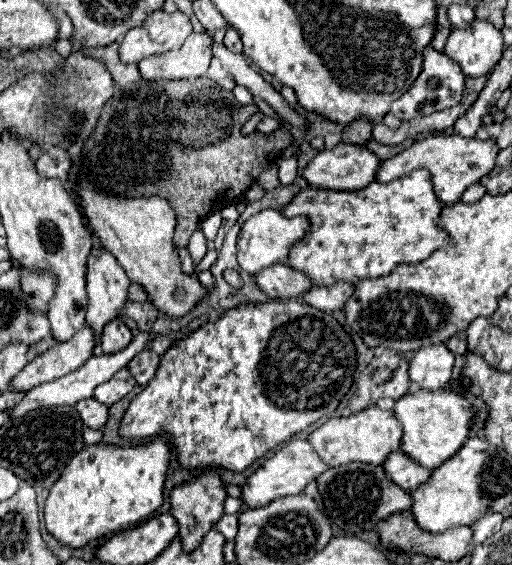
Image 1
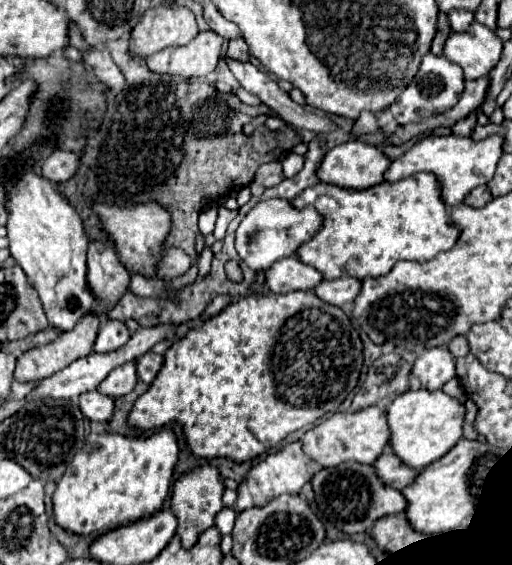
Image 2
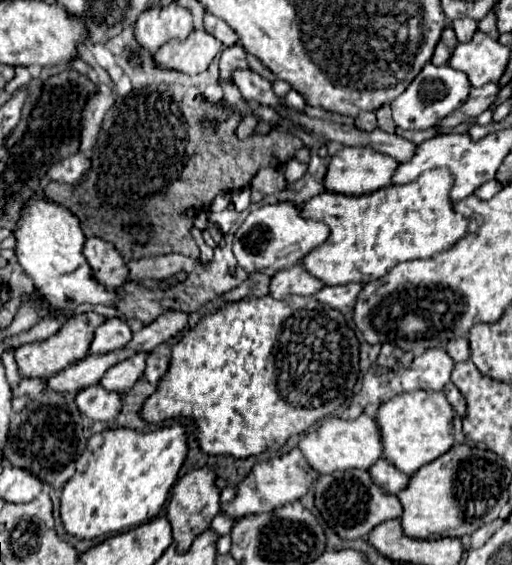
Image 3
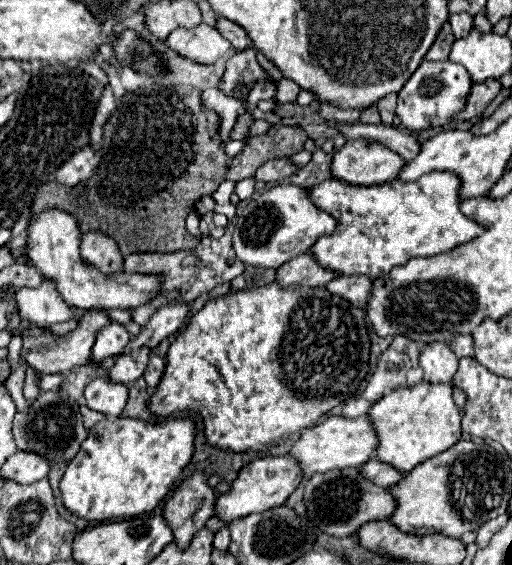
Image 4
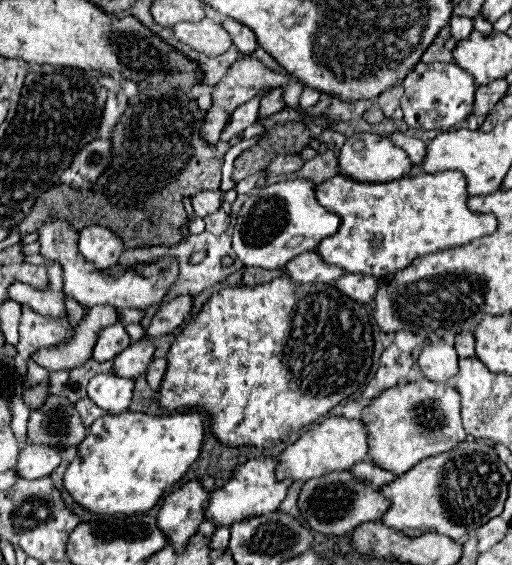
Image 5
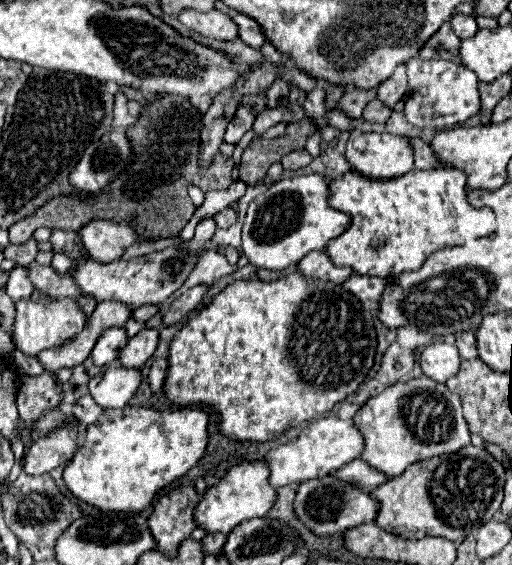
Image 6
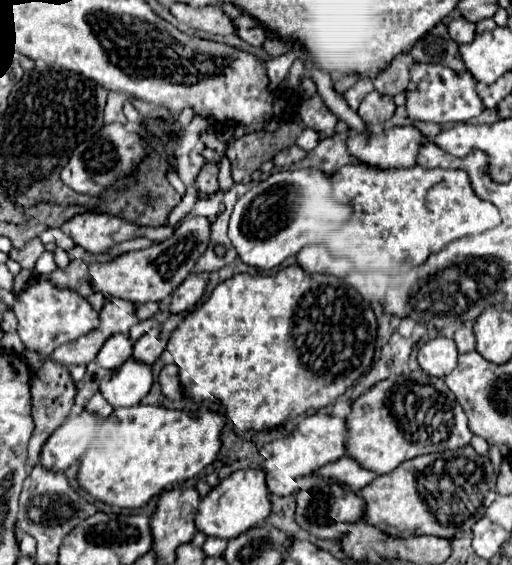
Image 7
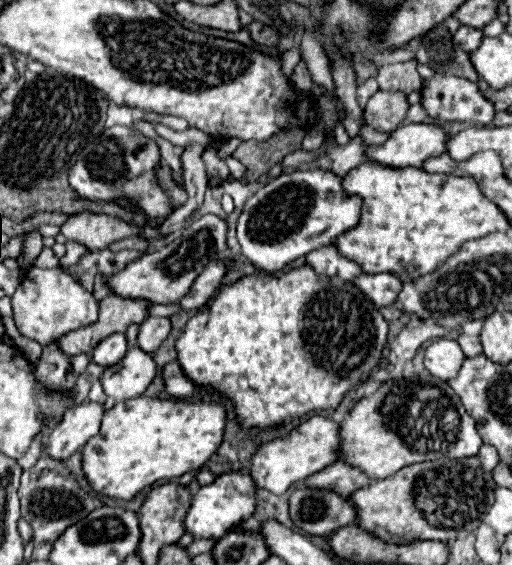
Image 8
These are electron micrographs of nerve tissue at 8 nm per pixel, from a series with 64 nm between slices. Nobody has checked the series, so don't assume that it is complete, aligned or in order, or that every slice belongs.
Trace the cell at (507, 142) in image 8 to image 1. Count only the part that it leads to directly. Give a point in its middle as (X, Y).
(456, 163)

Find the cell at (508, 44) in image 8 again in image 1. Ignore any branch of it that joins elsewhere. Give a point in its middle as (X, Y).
(477, 49)

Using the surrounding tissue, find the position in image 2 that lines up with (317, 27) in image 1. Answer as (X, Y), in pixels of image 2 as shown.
(323, 28)

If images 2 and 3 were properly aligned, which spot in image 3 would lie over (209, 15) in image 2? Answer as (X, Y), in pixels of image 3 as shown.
(203, 17)

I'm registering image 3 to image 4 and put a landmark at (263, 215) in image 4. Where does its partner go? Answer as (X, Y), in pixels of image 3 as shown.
(262, 224)

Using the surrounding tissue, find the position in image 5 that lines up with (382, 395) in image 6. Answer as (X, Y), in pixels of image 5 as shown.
(383, 395)

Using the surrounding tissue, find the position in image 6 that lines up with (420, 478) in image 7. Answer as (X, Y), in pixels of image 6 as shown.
(424, 483)

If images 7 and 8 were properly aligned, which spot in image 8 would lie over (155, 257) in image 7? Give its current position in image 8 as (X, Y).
(159, 261)

